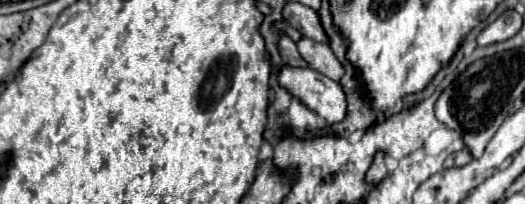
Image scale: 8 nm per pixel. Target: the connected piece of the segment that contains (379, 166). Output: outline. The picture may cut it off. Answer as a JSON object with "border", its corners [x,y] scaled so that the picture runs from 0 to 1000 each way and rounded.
{"border":[[[718,755],[718,765],[714,765],[714,794],[710,794],[707,833],[699,843],[699,902],[703,902],[703,912],[718,902],[722,882],[730,882],[730,873],[737,863],[737,833],[733,833],[730,784],[733,784],[733,765],[730,765],[730,755]]]}

